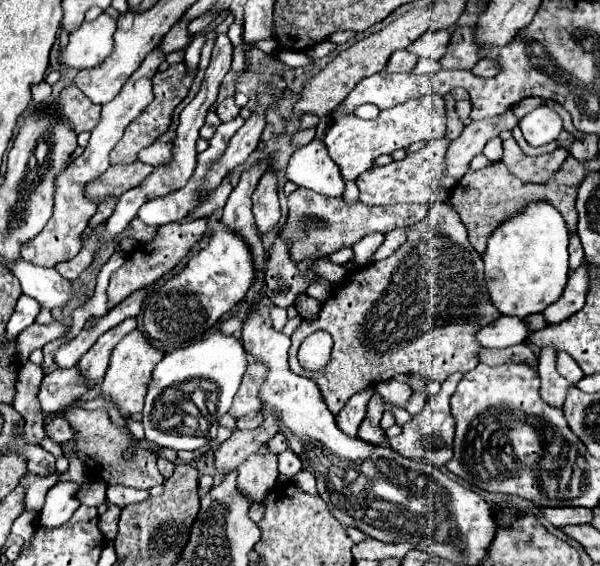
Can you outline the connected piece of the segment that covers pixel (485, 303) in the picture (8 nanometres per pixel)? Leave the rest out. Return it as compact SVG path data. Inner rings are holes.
M505 112L501 116L471 122L463 128L461 136L449 144L449 152L445 156L445 176L441 178L441 188L445 188L445 200L433 200L429 204L427 216L409 226L407 242L401 244L397 252L393 252L389 258L373 262L361 270L355 270L347 274L343 286L331 294L331 298L321 306L321 314L313 322L301 322L297 330L291 334L291 350L289 350L289 366L295 374L301 376L313 376L323 400L331 414L337 414L345 402L359 390L367 386L375 386L383 380L391 380L397 374L411 374L421 372L427 380L433 378L437 382L443 382L453 372L469 372L477 366L475 352L481 348L475 340L475 332L493 320L499 318L499 312L489 302L487 286L483 280L483 260L481 256L471 248L467 240L467 230L461 224L461 218L457 216L457 210L451 204L451 190L461 182L465 176L471 160L483 150L487 140L499 136L501 130L511 130L517 124L517 118L513 112ZM311 332L329 332L333 338L333 350L331 360L323 370L303 370L297 360L297 350L303 342L303 336L309 336Z

